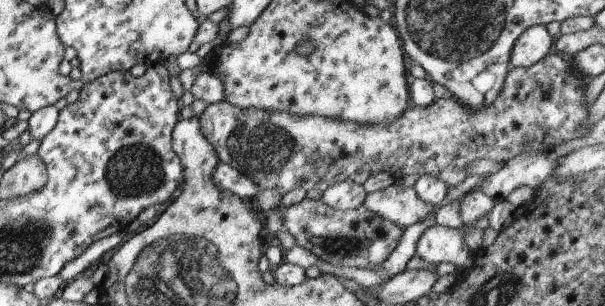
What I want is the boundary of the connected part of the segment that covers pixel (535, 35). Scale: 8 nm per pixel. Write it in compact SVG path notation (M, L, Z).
M537 25L525 29L512 46L509 66L529 68L551 50L551 38L544 26Z

